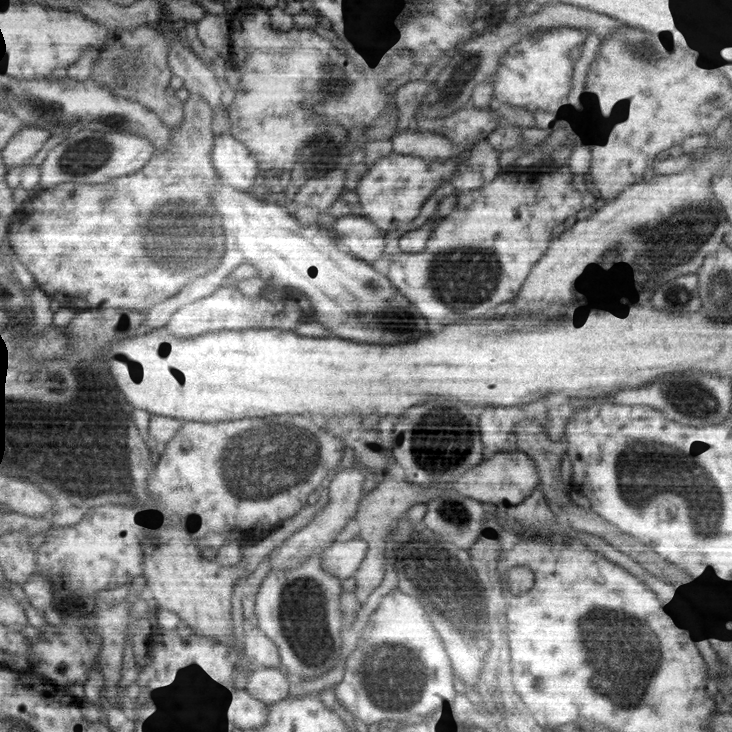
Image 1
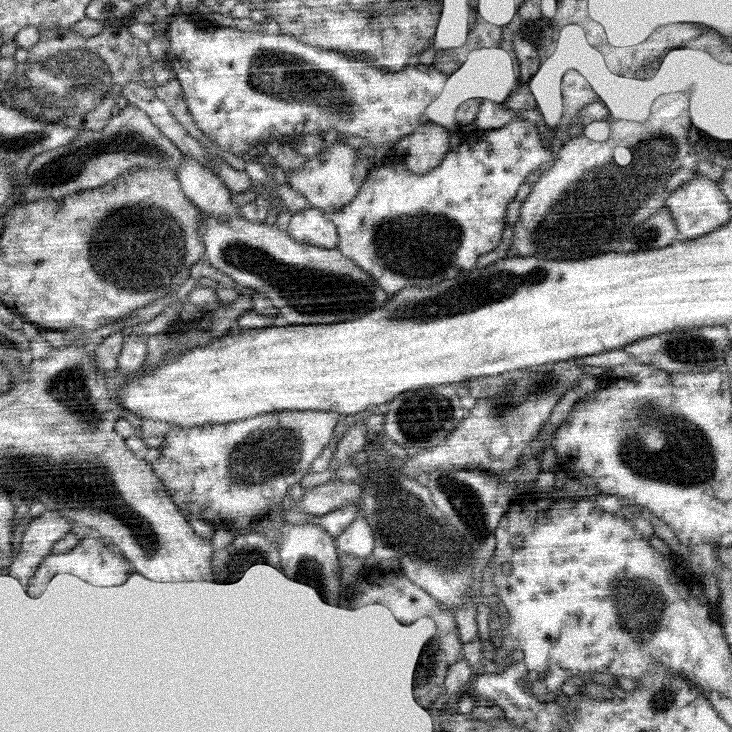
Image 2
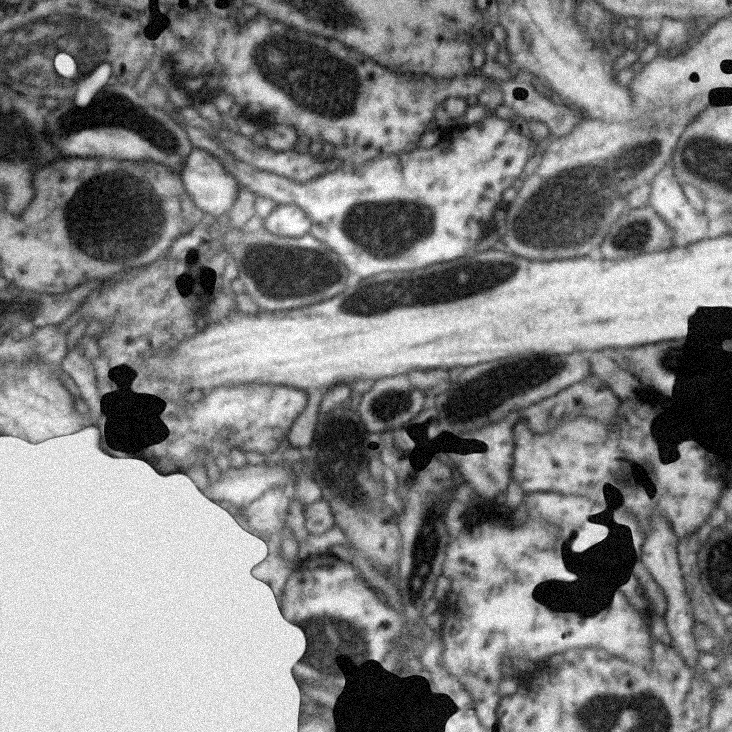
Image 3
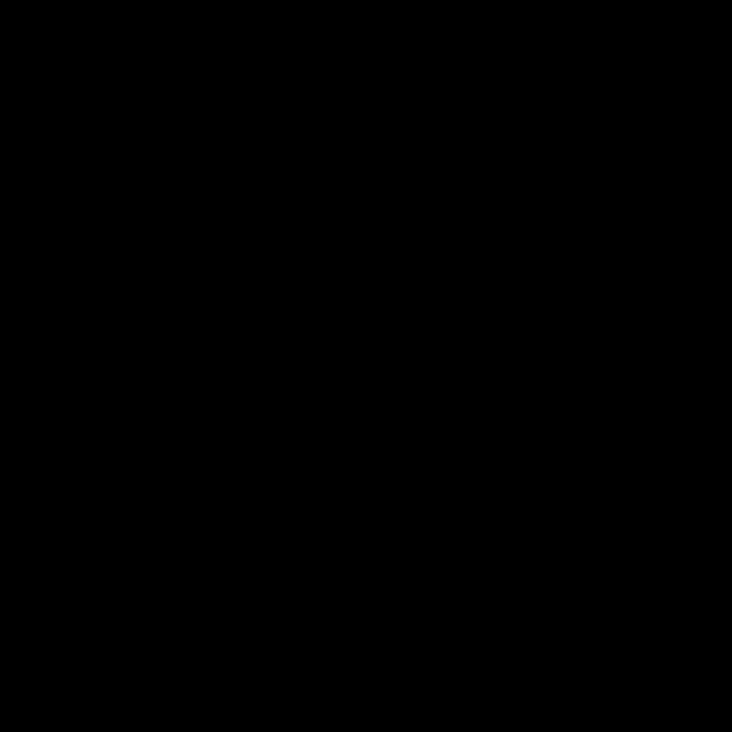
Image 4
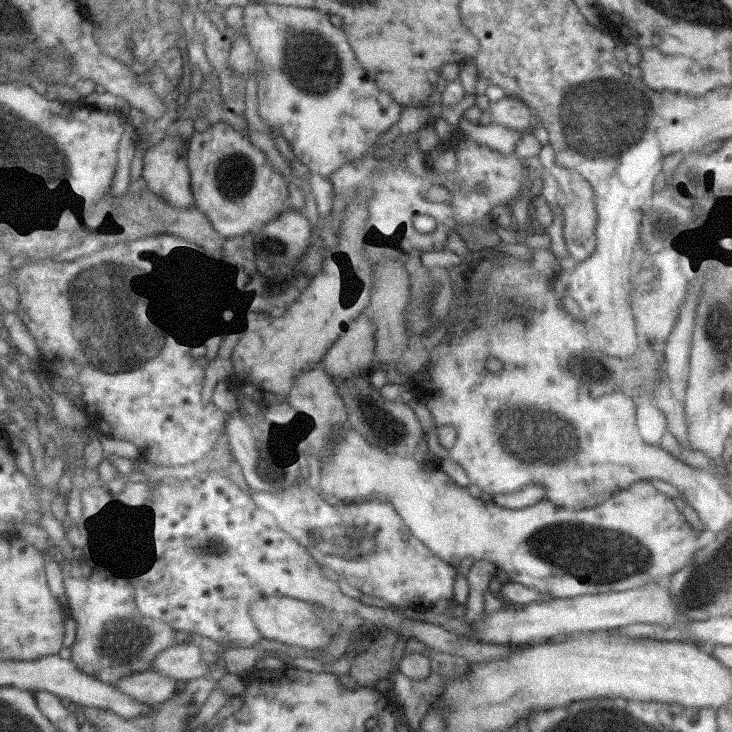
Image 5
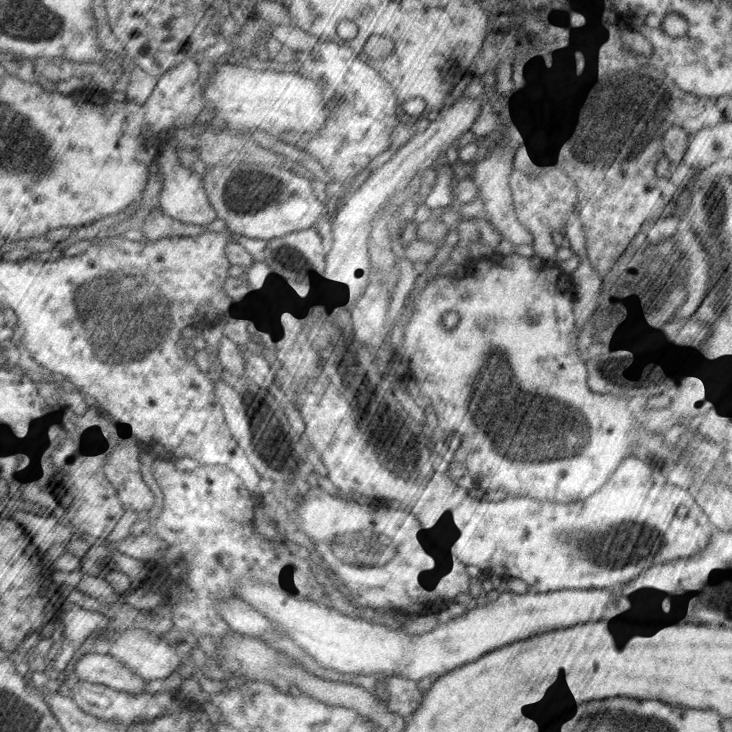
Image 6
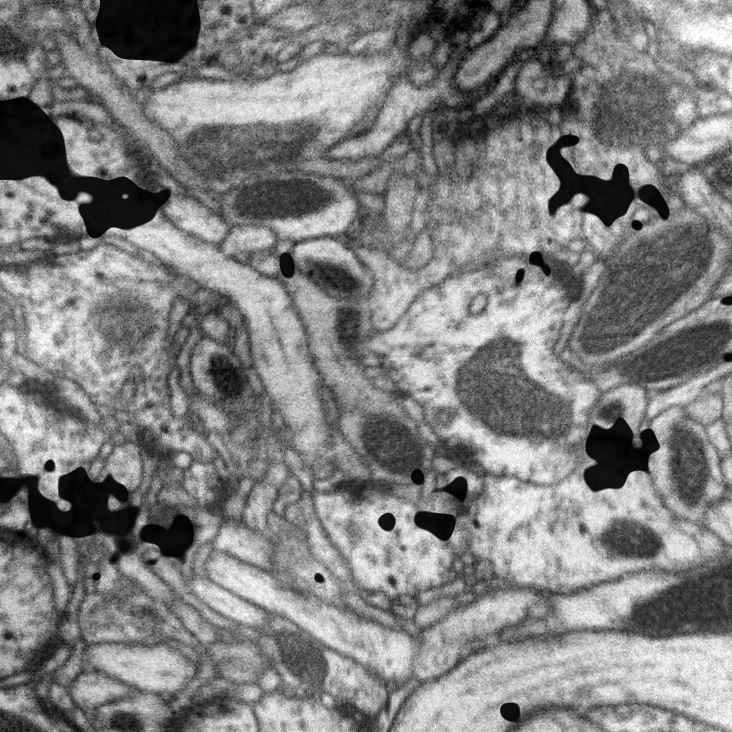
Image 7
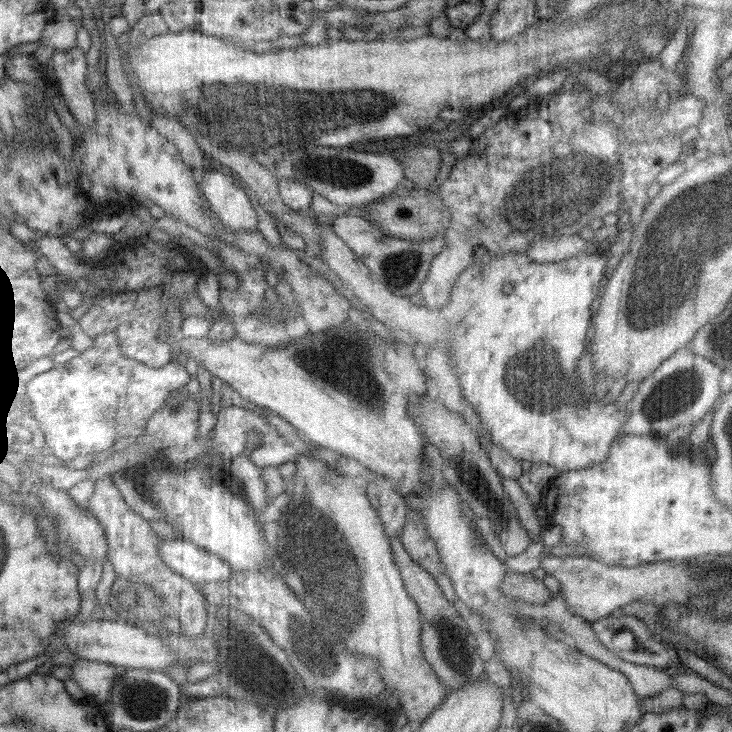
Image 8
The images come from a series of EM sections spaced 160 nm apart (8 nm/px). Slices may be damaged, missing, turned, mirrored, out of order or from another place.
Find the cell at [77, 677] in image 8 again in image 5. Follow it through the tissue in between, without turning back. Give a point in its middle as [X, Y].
[148, 688]

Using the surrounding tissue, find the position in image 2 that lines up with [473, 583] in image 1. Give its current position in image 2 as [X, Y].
[473, 554]

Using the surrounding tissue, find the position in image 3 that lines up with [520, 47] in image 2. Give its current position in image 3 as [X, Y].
[508, 45]

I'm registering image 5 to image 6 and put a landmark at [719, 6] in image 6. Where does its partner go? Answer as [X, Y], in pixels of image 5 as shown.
[704, 18]

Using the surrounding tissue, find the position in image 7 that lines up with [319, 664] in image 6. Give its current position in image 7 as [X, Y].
[333, 660]

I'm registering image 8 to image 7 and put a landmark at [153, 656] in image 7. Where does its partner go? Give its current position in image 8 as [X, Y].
[169, 644]

